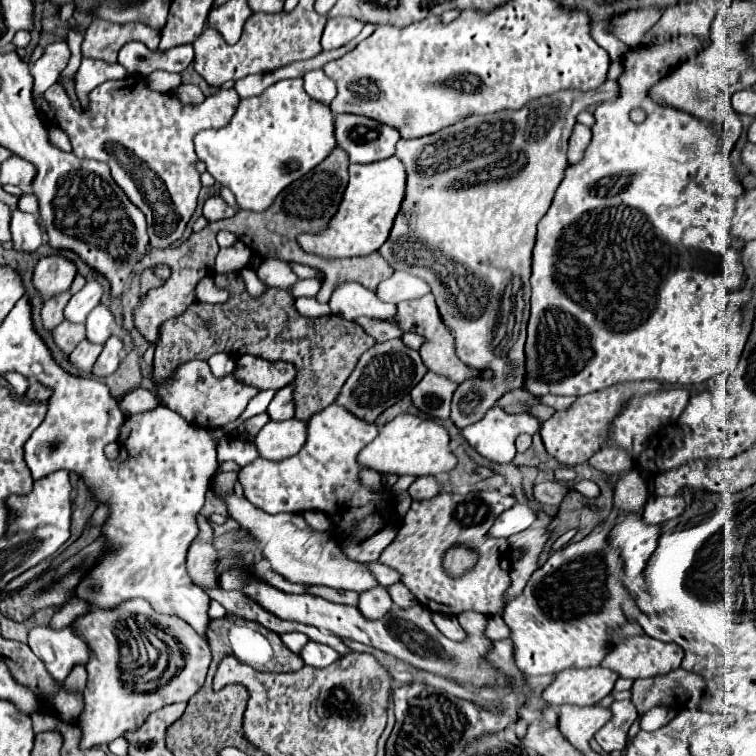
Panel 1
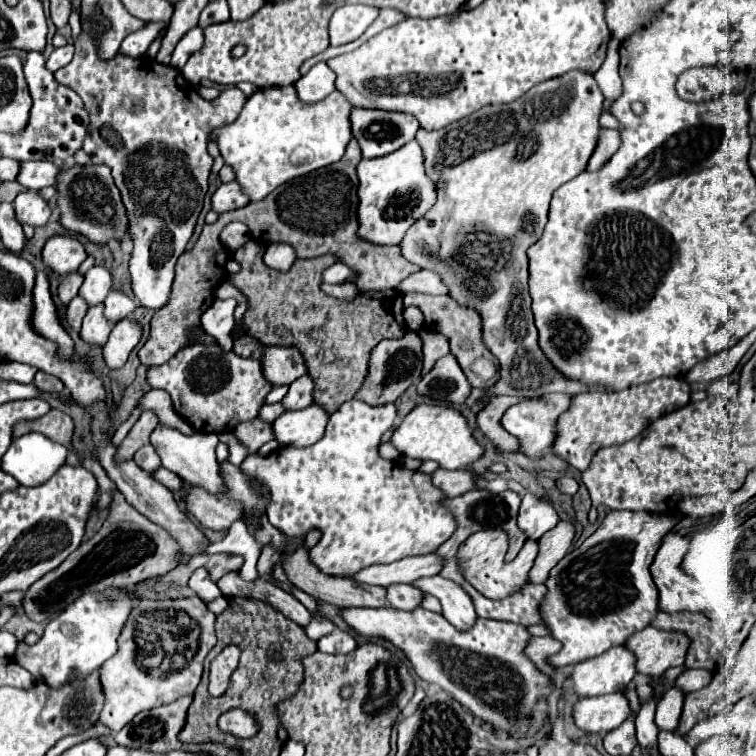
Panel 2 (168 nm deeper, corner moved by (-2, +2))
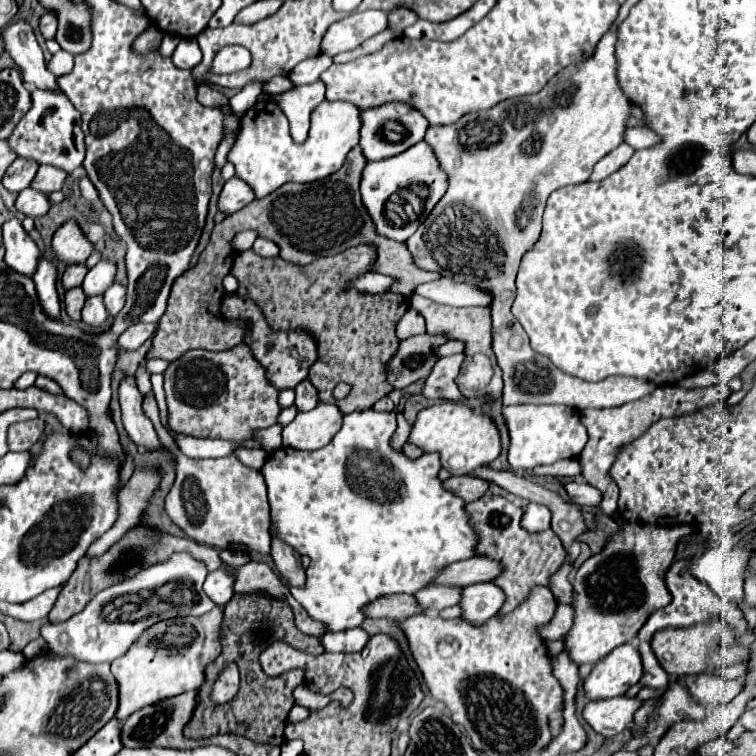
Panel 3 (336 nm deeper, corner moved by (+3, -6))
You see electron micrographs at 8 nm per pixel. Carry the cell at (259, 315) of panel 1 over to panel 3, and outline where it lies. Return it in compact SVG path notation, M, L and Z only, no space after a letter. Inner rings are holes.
M358 245L358 247L346 249L344 253L338 253L334 257L316 259L310 265L294 265L294 263L288 263L280 257L264 259L264 257L256 255L252 249L248 249L248 251L242 251L236 255L234 267L232 267L232 275L240 283L238 297L254 301L262 309L272 331L298 331L298 329L302 329L316 341L318 359L310 367L308 379L318 389L318 399L322 403L338 405L338 409L344 415L348 415L352 411L370 409L378 399L382 399L386 393L392 391L392 387L386 383L386 361L390 361L398 349L400 339L396 337L394 329L396 329L396 323L400 321L400 317L408 311L406 299L402 295L396 295L396 293L370 295L370 293L360 293L356 289L344 289L344 283L370 271L374 259L376 259L376 249L372 245ZM340 381L348 383L352 389L350 389L346 399L336 401L332 397L332 391Z

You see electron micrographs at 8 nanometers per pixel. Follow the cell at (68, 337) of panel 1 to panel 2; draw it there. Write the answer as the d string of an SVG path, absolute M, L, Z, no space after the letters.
M79 295L75 299L71 299L71 303L67 305L67 323L71 325L71 329L79 331L81 329L81 321L87 313L87 305L85 305L85 299L81 299Z

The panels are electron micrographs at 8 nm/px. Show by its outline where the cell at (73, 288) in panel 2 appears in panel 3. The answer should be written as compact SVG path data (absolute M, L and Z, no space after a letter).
M82 263L80 265L68 265L66 271L64 271L64 275L62 275L62 287L64 287L64 291L80 287L86 273L88 273L88 269Z

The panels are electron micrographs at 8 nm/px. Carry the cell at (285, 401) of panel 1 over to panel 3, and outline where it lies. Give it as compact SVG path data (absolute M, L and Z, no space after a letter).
M306 379L306 381L302 381L300 385L296 385L296 401L294 401L294 405L296 405L296 409L298 411L310 411L310 409L314 409L316 405L318 405L318 395L316 395L316 389L314 389L314 385Z

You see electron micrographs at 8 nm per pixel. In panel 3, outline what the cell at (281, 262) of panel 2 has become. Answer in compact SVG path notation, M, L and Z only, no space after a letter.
M258 237L254 241L254 247L252 247L260 257L278 257L280 255L280 247L274 243L274 241L268 241L268 239L262 239Z

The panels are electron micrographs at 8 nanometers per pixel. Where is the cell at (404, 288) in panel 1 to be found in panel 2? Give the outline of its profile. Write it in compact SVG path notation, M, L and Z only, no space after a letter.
M419 271L419 273L413 273L397 289L401 293L419 291L419 293L431 293L431 295L449 295L449 287L441 281L439 273L435 273L435 271Z

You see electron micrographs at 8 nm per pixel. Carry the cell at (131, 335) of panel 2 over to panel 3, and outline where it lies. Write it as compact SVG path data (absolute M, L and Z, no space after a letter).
M136 323L132 327L128 327L120 337L118 337L118 347L124 351L134 351L138 349L146 339L150 339L154 335L154 325L148 323Z

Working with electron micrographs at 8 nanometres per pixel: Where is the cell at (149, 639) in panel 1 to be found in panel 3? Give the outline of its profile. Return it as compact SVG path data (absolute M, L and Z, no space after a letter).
M214 607L210 613L198 617L174 617L174 619L158 621L152 627L148 627L122 657L112 661L112 675L116 677L118 683L118 711L114 717L118 721L126 721L136 709L154 705L156 701L176 697L184 691L198 689L204 679L204 667L210 661L214 661L216 655L220 655L220 643L218 643L220 621L222 621L222 609Z

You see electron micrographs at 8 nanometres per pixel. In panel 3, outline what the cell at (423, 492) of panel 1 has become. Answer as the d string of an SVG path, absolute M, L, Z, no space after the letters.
M470 475L450 477L444 481L444 489L458 495L464 503L472 503L488 491L488 481L482 481L478 477L470 477Z

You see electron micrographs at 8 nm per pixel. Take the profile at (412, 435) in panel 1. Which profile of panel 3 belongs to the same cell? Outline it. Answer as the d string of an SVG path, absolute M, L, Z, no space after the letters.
M452 401L422 409L412 425L408 443L420 447L424 453L438 453L442 467L448 469L452 475L468 475L468 473L472 473L472 469L492 463L500 453L500 439L498 439L498 431L496 431L496 425L492 423L492 419L488 419L484 415L476 415L470 407L460 405L460 403L452 403Z

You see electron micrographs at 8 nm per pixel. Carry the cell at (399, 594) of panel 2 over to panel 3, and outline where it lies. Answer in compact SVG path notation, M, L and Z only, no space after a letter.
M428 585L414 595L420 609L430 609L430 613L452 607L460 599L460 587L444 587L444 585Z

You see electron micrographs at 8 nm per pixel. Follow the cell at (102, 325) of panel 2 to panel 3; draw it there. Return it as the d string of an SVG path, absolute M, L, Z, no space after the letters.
M88 297L82 309L82 323L92 329L100 329L106 323L106 319L108 319L108 311L102 303L102 297Z

